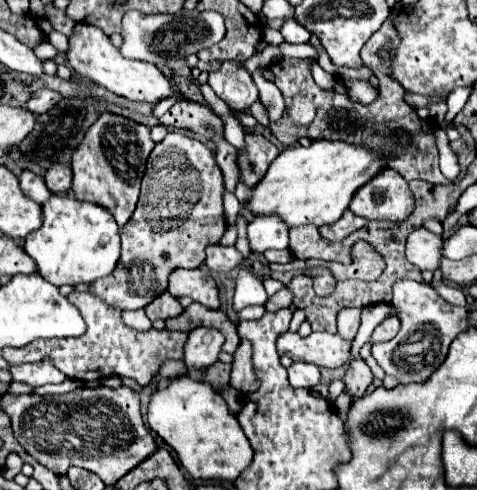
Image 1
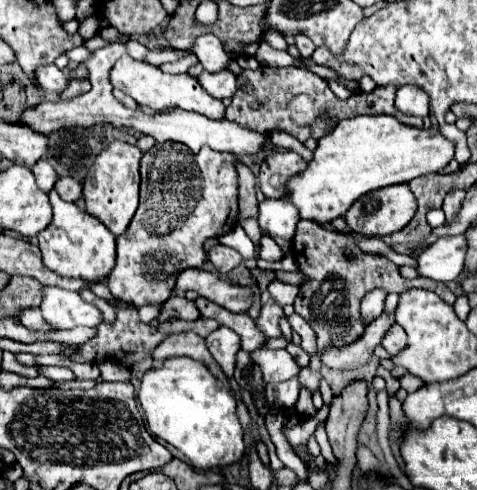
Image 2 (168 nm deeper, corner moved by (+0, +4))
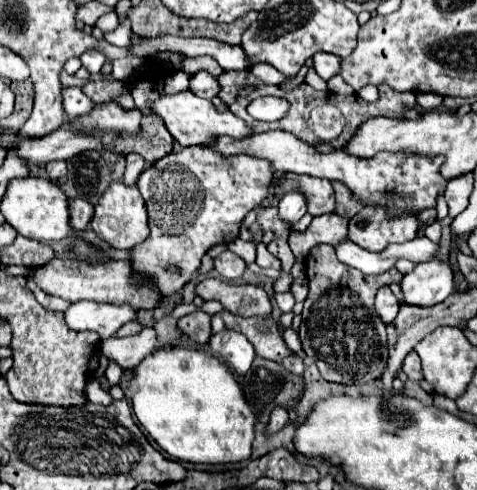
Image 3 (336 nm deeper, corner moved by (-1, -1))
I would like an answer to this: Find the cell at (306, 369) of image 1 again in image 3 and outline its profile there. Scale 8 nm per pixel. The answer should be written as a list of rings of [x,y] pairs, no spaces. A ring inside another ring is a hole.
[[[279,405],[277,409],[273,409],[273,413],[271,413],[271,421],[269,421],[269,425],[267,425],[267,433],[277,433],[277,431],[281,431],[283,427],[285,427],[285,423],[287,423],[287,407],[285,405]]]

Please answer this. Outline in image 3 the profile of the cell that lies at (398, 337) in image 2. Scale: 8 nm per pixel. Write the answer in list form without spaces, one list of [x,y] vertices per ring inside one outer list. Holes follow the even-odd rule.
[[[411,351],[405,359],[403,359],[403,371],[411,381],[421,381],[421,361],[417,357],[415,351]]]

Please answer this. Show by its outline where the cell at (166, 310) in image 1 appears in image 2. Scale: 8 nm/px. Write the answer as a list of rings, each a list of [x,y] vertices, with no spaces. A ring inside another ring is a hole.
[[[172,294],[164,304],[162,304],[162,314],[158,316],[158,322],[168,322],[172,318],[182,318],[182,320],[198,320],[200,310],[196,308],[194,302]]]

